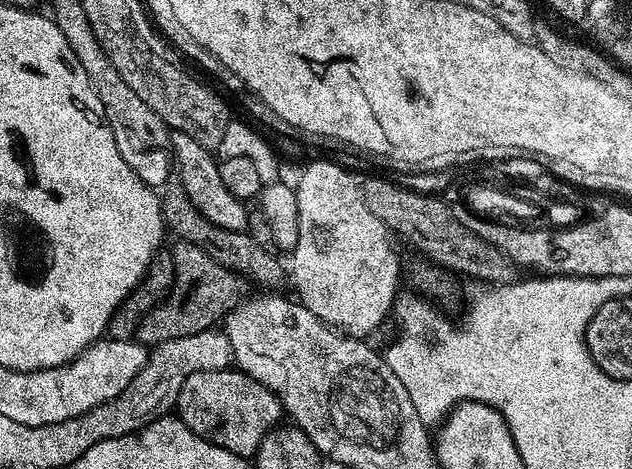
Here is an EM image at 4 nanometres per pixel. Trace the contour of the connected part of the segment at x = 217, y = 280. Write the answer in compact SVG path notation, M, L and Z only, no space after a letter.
M177 239L175 243L170 248L176 275L174 286L167 300L155 304L136 327L135 339L145 346L155 346L170 342L170 338L186 338L190 334L215 329L246 296L245 277L231 272L222 266L222 262L216 262L210 254L206 254L206 250L194 246L194 242Z

